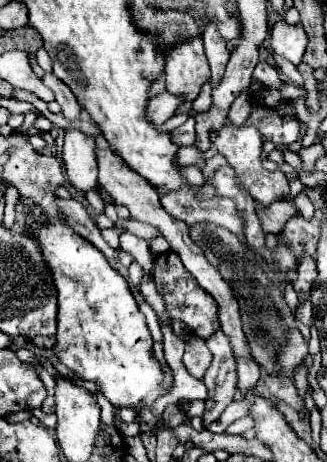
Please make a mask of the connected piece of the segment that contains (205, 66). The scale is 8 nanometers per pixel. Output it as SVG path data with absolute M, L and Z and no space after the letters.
M201 38L185 40L185 42L179 42L177 46L167 46L161 54L165 58L165 88L171 94L183 94L185 100L195 100L199 94L199 88L211 78L209 62L203 52L203 40Z

